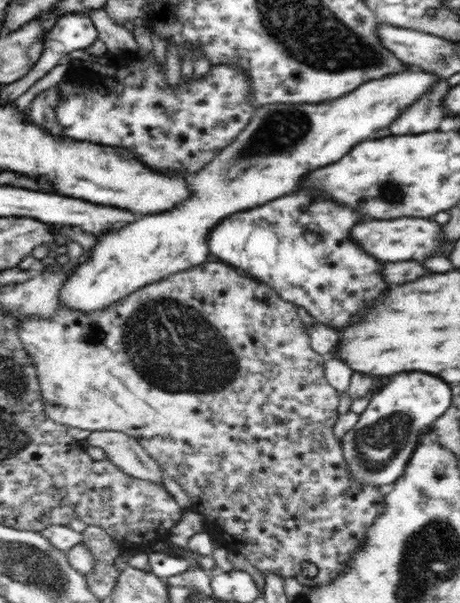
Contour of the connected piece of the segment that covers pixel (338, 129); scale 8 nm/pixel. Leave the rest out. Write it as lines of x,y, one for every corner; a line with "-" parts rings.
409,66
380,79
369,79
355,87
355,90
328,101
266,104
257,107
249,124
237,134
237,138
229,146
223,148
223,152
219,152
217,158
213,158
197,174
187,176
187,182
191,182
193,192
189,200
169,212
143,216
141,220
103,236
103,240
94,246
86,260
78,265
74,274
63,284
58,294
60,306
66,306
72,312
78,310
83,314
99,312
145,286
207,262
207,256
211,256
207,248
207,234
213,226
219,226
221,220
229,218
231,214
251,210
251,207
261,206
289,192
295,192
299,188
301,178
309,170
315,170
317,166
325,166
329,162
337,162
343,154
351,150
351,146
369,138
371,132
387,128
393,118
405,112
407,106
411,106
421,94
429,92
438,79
441,78
433,73

